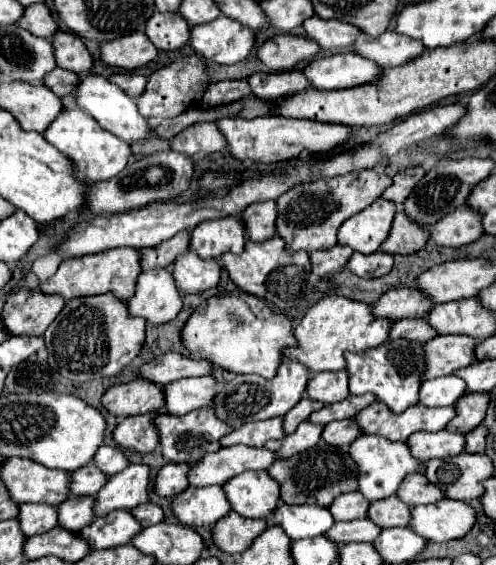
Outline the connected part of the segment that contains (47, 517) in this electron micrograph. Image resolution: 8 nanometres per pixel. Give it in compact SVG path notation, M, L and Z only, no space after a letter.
M20 504L18 520L26 536L44 534L58 528L58 508L50 504Z

